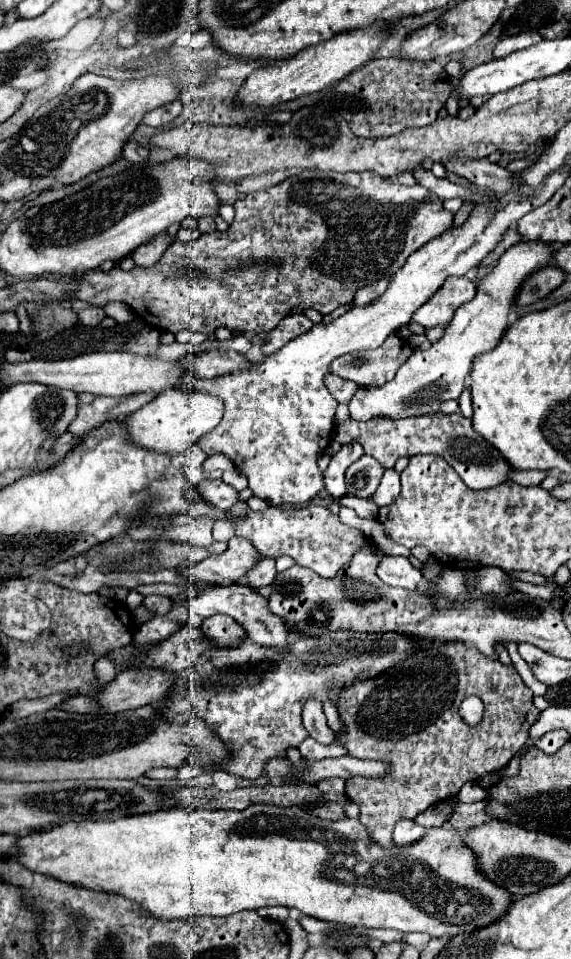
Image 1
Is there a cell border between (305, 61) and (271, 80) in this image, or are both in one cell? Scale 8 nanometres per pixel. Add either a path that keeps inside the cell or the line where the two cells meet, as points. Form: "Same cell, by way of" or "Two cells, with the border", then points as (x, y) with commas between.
Same cell, by way of (290, 69)

